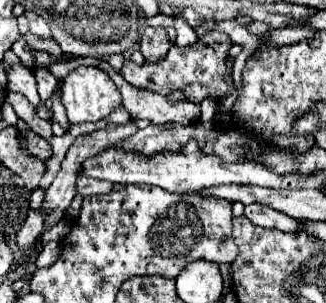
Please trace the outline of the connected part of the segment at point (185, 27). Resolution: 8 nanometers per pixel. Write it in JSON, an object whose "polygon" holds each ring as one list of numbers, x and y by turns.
{"polygon":[[176,17,176,25,174,27,176,27,176,33,178,33,178,37,176,37,176,45,178,47,192,47,198,41,194,29,182,17]]}

